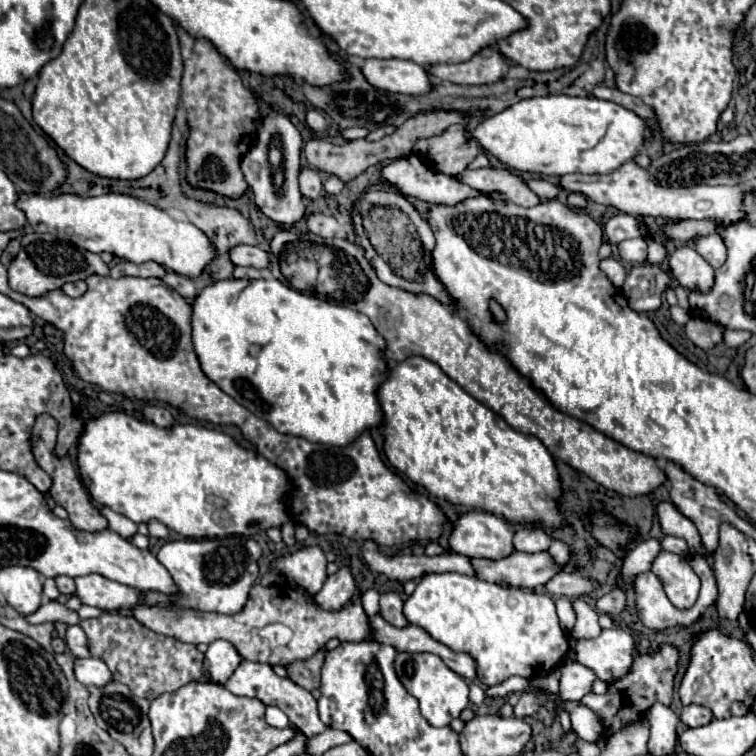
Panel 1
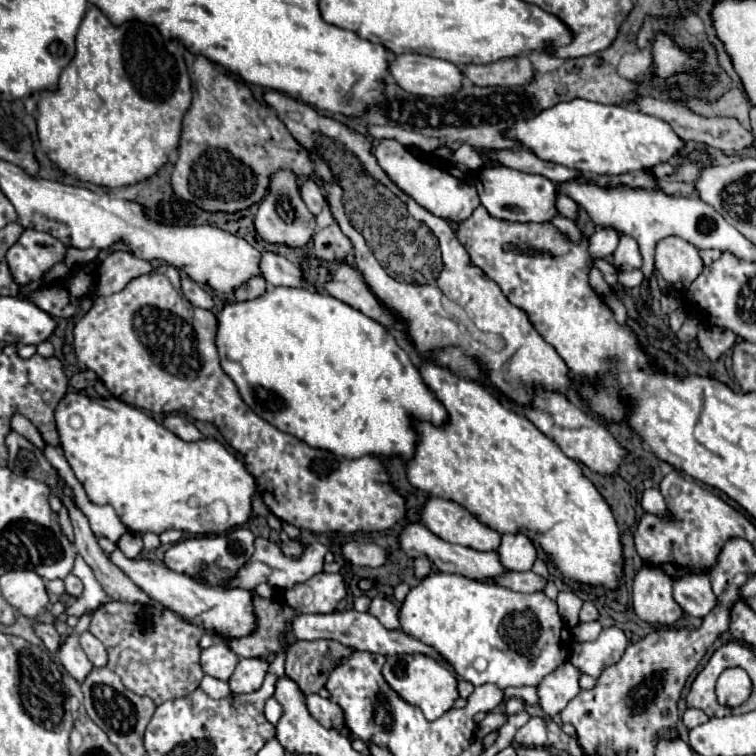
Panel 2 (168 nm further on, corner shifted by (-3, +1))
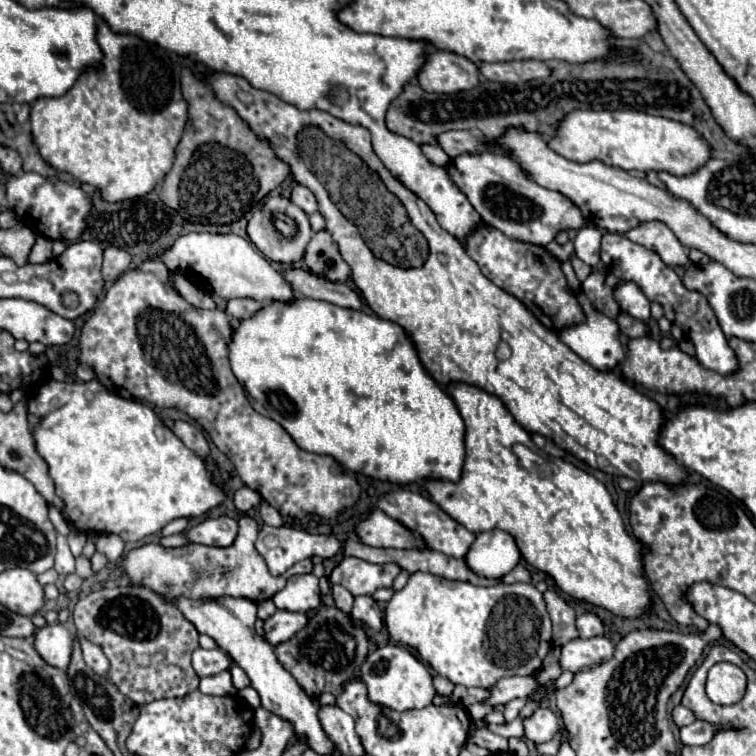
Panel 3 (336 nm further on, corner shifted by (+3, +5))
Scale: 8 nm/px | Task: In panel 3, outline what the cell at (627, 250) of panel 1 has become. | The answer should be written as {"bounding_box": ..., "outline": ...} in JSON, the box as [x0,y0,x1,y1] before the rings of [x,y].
{"bounding_box":[601,232,737,376],"outline":[[[607,232],[601,238],[601,260],[609,274],[615,274],[619,280],[625,280],[625,282],[635,282],[651,302],[659,302],[667,318],[669,318],[669,306],[671,306],[673,324],[679,326],[683,332],[691,332],[691,336],[687,338],[693,342],[695,358],[703,368],[709,368],[721,376],[731,376],[733,372],[737,372],[737,356],[729,348],[727,338],[721,332],[721,326],[717,324],[717,316],[713,316],[713,310],[709,308],[709,302],[705,300],[705,296],[701,296],[701,292],[689,292],[681,284],[681,278],[675,274],[675,270],[664,264],[657,256],[657,252],[631,242],[623,234]]]}

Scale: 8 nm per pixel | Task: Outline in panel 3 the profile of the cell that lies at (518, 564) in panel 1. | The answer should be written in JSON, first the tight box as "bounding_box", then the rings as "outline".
{"bounding_box":[355,510,423,550],"outline":[[[373,510],[365,520],[357,522],[355,534],[363,544],[369,544],[375,548],[405,548],[405,550],[423,548],[423,542],[415,532],[391,520],[381,510]]]}

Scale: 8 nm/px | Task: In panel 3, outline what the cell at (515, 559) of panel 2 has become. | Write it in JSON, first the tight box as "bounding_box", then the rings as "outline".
{"bounding_box":[463,528,521,578],"outline":[[[495,528],[479,532],[463,560],[477,576],[501,578],[519,564],[521,554],[513,536]]]}

